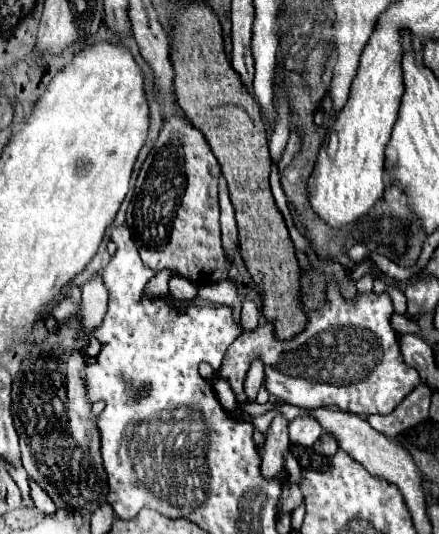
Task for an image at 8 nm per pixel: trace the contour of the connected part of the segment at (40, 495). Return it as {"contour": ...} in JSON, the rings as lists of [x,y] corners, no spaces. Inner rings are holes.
{"contour":[[[30,479],[30,495],[32,495],[32,501],[34,501],[38,511],[42,511],[42,513],[54,513],[56,511],[56,505],[50,499],[50,495],[44,493],[44,489],[34,479]]]}

